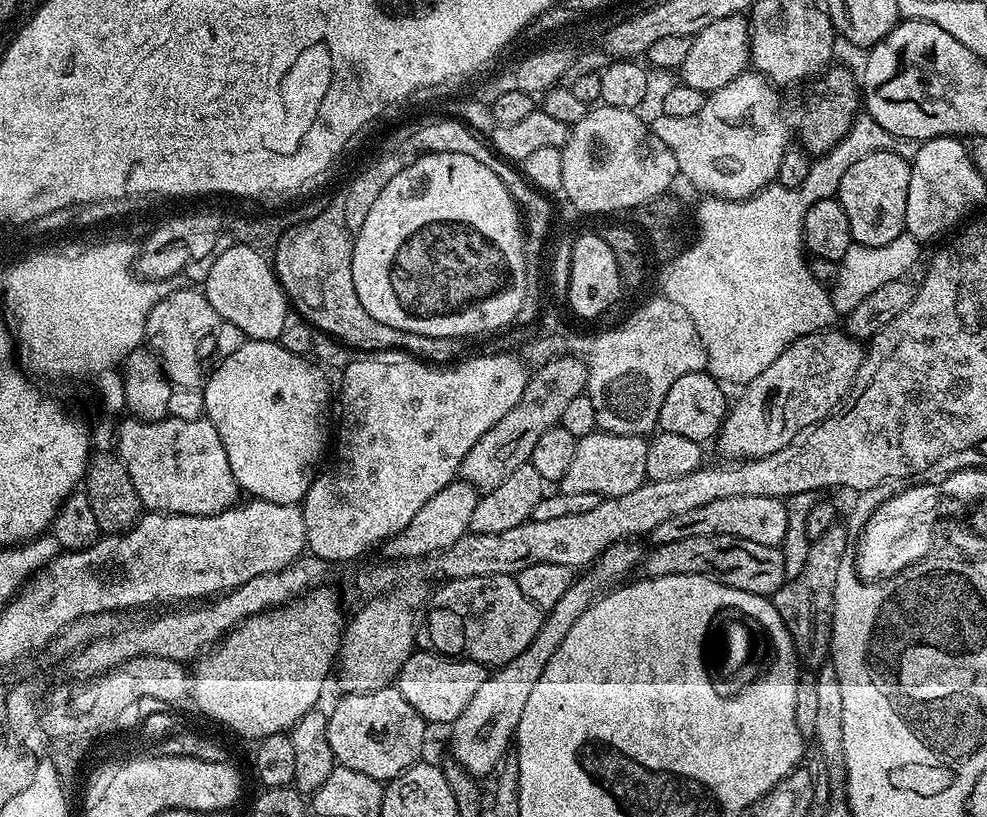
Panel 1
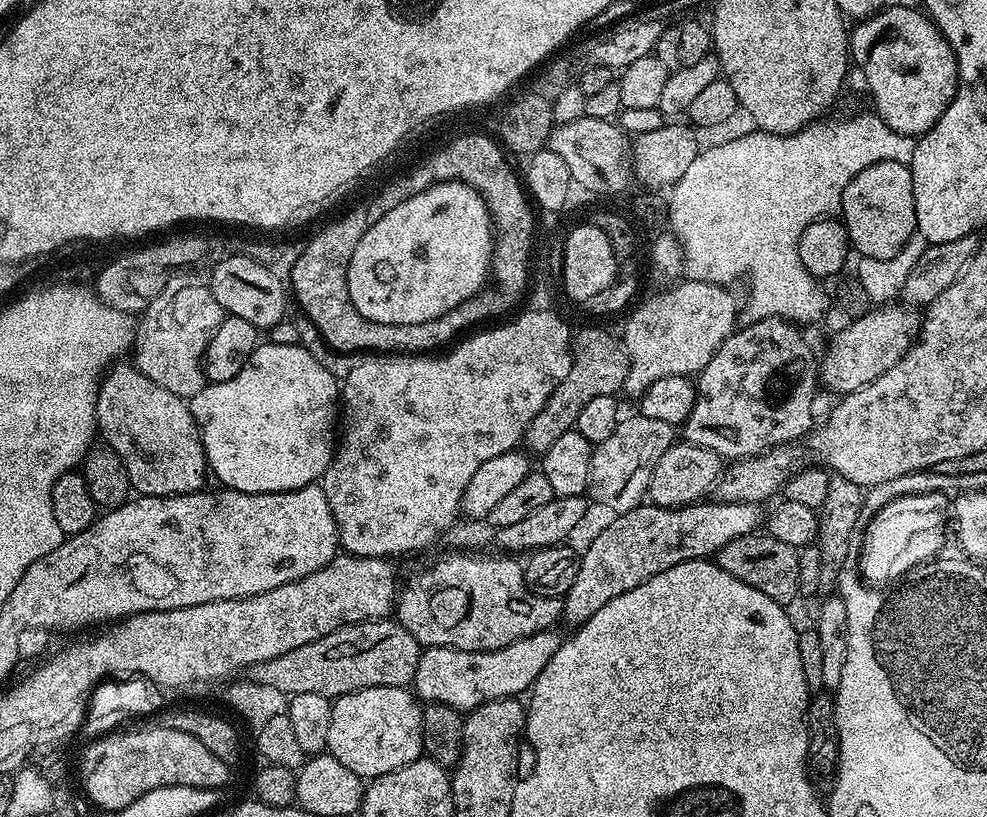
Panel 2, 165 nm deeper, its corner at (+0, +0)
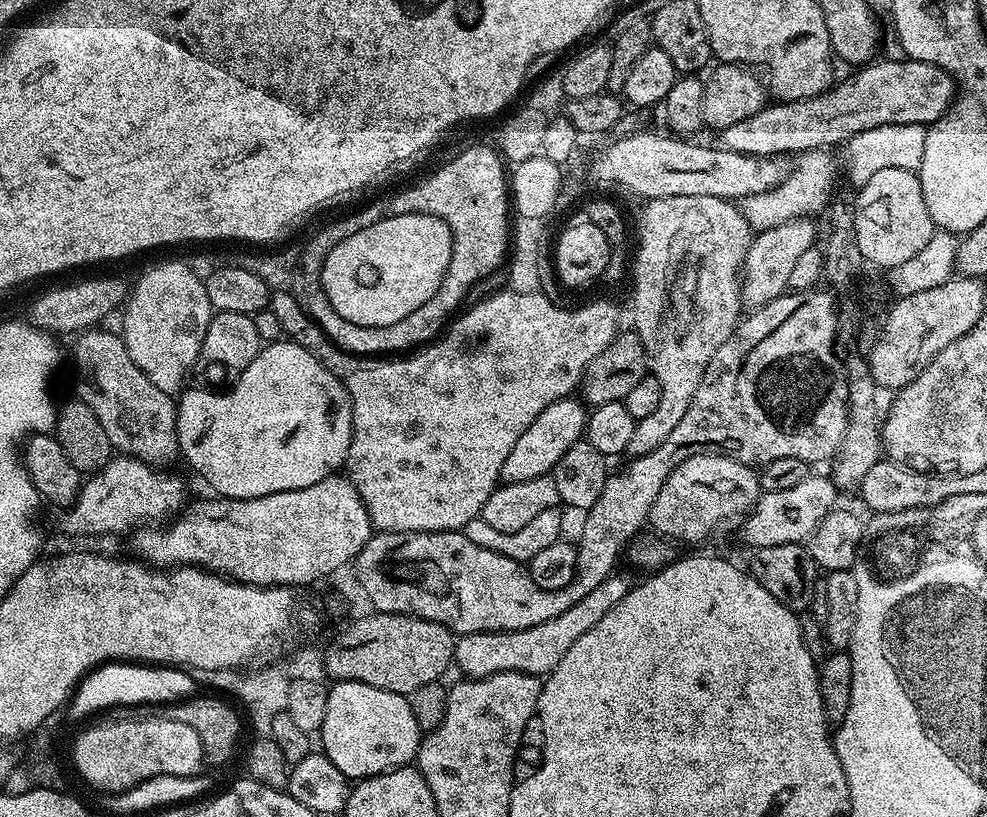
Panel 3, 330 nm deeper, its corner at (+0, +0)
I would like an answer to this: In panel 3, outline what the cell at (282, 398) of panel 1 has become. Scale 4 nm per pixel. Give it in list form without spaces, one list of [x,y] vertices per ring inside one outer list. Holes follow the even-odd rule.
[[[281,338],[265,343],[260,353],[246,366],[240,379],[227,390],[209,390],[203,386],[192,386],[181,391],[176,405],[176,429],[180,443],[180,456],[185,460],[210,487],[215,495],[229,500],[245,500],[246,498],[262,498],[266,494],[278,494],[286,490],[302,490],[306,486],[314,486],[314,482],[322,482],[322,478],[337,475],[345,467],[352,437],[352,403],[348,397],[345,381],[334,375],[310,350],[302,350],[292,340]]]

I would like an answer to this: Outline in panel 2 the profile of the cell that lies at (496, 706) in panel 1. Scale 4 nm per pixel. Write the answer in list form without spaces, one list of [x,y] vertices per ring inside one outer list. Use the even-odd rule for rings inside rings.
[[[651,502],[641,503],[639,508],[621,512],[611,517],[612,521],[593,538],[585,552],[579,553],[580,565],[574,578],[574,586],[562,598],[564,611],[563,623],[579,626],[586,623],[610,598],[642,586],[654,574],[670,570],[682,562],[703,560],[715,557],[726,542],[734,538],[751,536],[761,527],[762,511],[759,504],[739,504],[730,502],[697,502],[682,508],[659,508]]]

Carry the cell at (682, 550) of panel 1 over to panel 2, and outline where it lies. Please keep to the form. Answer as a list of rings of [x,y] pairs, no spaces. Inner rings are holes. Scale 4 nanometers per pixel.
[[[753,534],[734,538],[734,542],[726,542],[722,550],[718,550],[714,563],[726,574],[734,574],[738,582],[746,582],[746,586],[754,586],[754,590],[762,590],[766,598],[788,606],[792,599],[800,596],[798,590],[798,562],[802,559],[797,549],[786,546],[786,542],[778,542],[778,538],[767,534]]]

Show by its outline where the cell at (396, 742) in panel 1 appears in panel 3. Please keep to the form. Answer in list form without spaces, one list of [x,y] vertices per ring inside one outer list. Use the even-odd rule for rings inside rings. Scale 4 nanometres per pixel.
[[[341,680],[329,687],[326,718],[322,718],[318,744],[349,781],[359,782],[368,776],[411,765],[421,739],[422,733],[418,722],[414,722],[414,710],[410,710],[408,697],[349,680]]]

